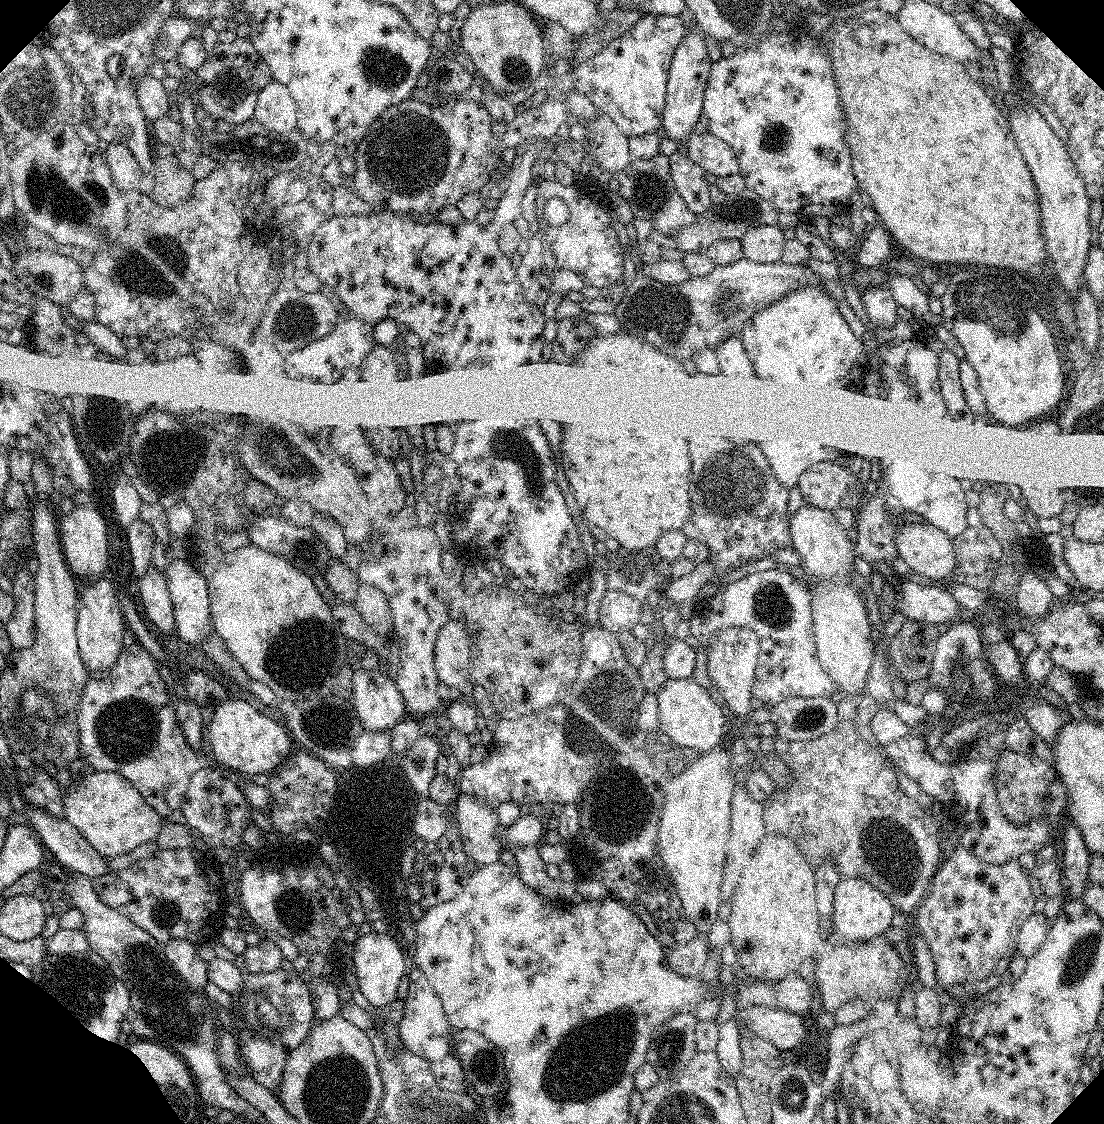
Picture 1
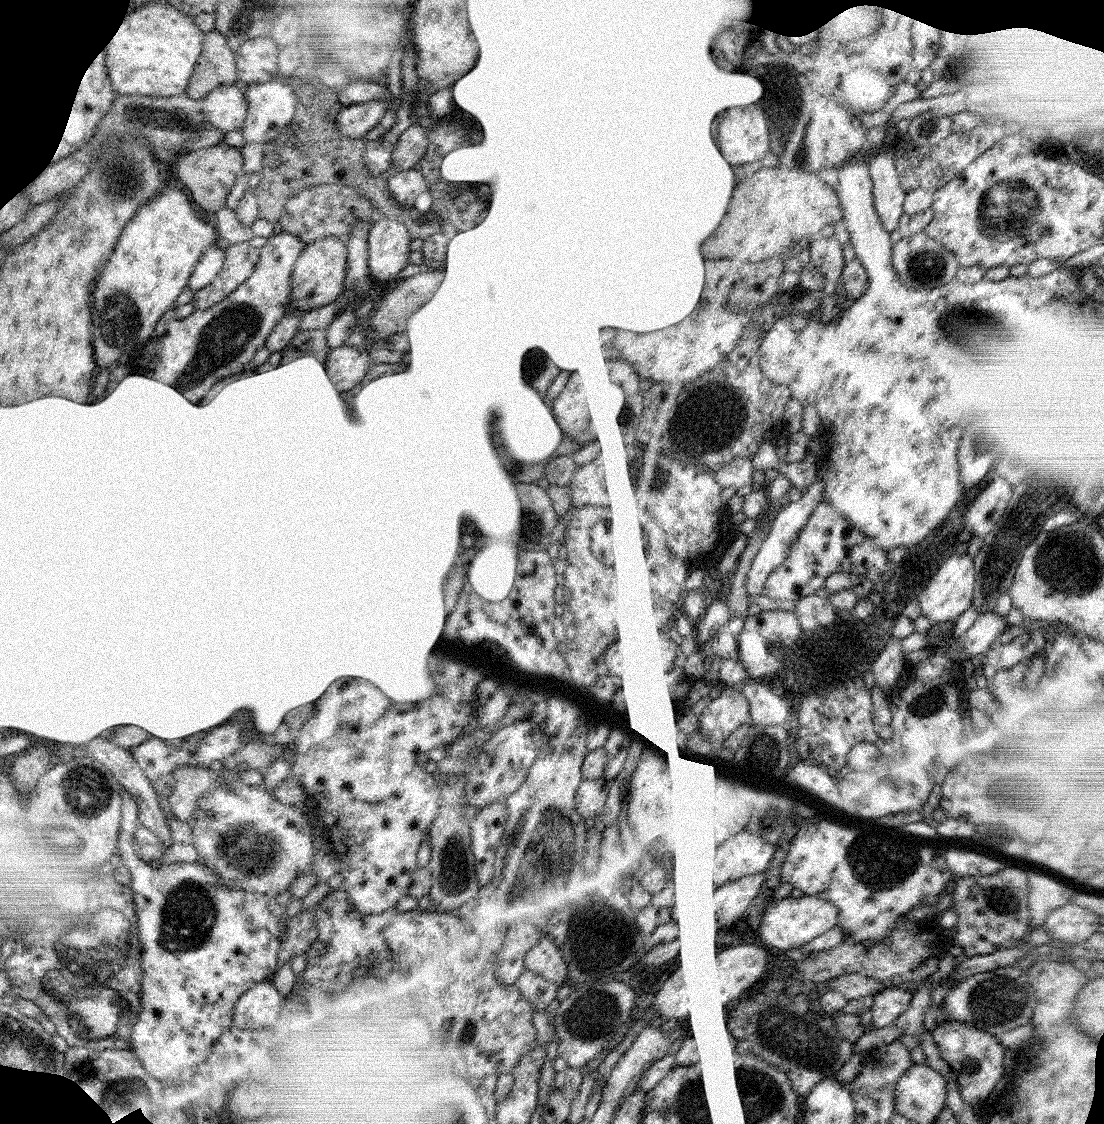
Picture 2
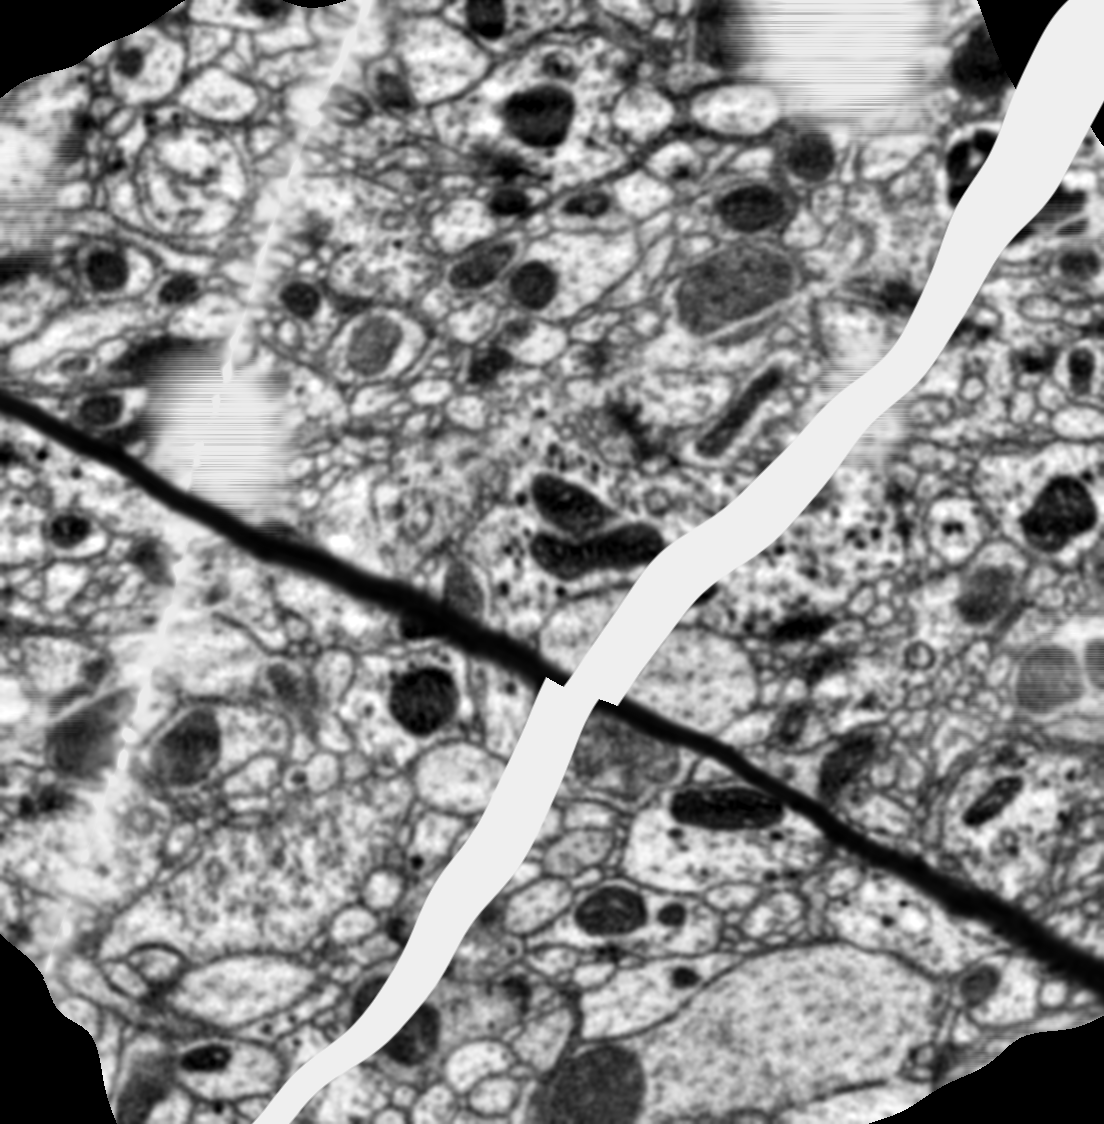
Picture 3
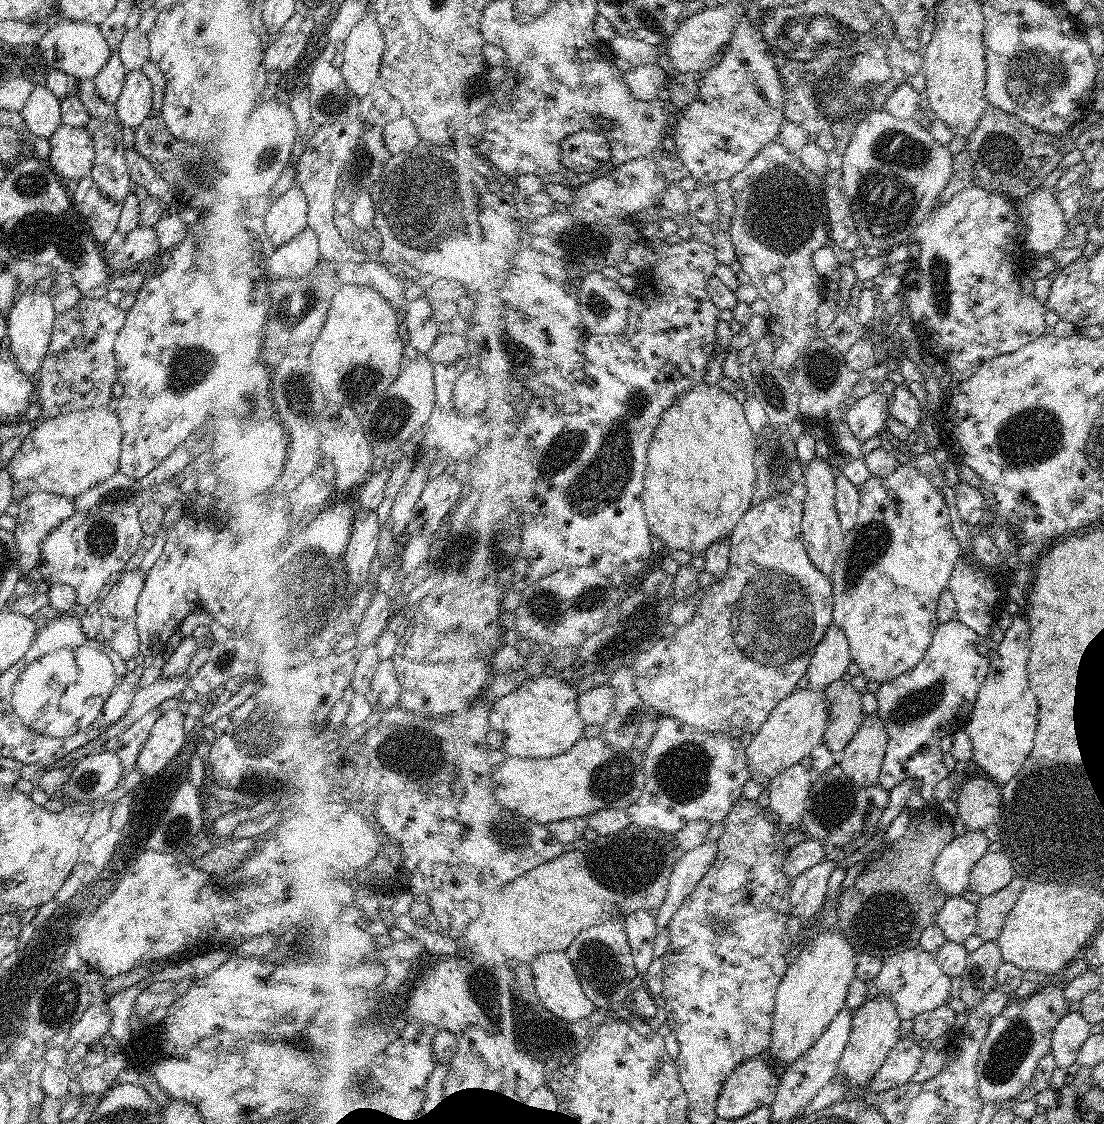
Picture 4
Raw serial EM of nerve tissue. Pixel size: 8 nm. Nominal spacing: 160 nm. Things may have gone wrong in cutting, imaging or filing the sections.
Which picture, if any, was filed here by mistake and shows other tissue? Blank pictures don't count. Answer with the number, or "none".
none

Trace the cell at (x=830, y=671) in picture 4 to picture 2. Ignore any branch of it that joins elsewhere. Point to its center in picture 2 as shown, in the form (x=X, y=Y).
(x=343, y=367)

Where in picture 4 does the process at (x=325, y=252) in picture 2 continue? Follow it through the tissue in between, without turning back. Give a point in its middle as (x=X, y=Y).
(x=865, y=758)

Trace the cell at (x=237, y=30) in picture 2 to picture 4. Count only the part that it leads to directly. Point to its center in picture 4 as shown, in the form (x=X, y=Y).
(x=978, y=981)

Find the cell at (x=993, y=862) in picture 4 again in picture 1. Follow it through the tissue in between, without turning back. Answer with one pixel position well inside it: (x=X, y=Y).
(x=1097, y=524)

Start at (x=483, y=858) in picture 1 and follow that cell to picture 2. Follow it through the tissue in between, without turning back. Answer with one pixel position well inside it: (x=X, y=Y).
(x=774, y=550)

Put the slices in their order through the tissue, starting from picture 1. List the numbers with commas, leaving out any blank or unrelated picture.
1, 2, 3, 4

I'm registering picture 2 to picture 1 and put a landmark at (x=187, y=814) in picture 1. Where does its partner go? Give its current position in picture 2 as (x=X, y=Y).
(x=919, y=816)

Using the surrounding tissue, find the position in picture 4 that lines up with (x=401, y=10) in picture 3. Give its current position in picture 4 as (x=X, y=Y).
(x=28, y=451)

